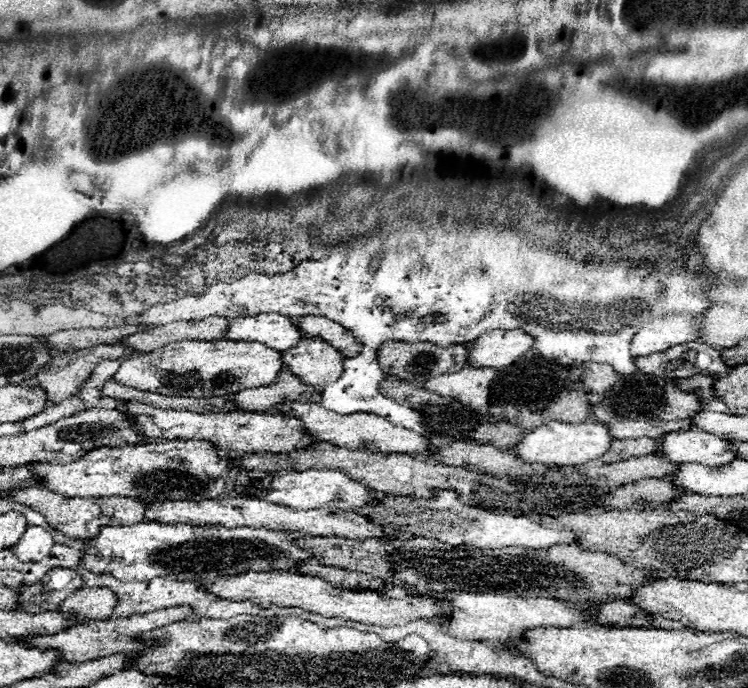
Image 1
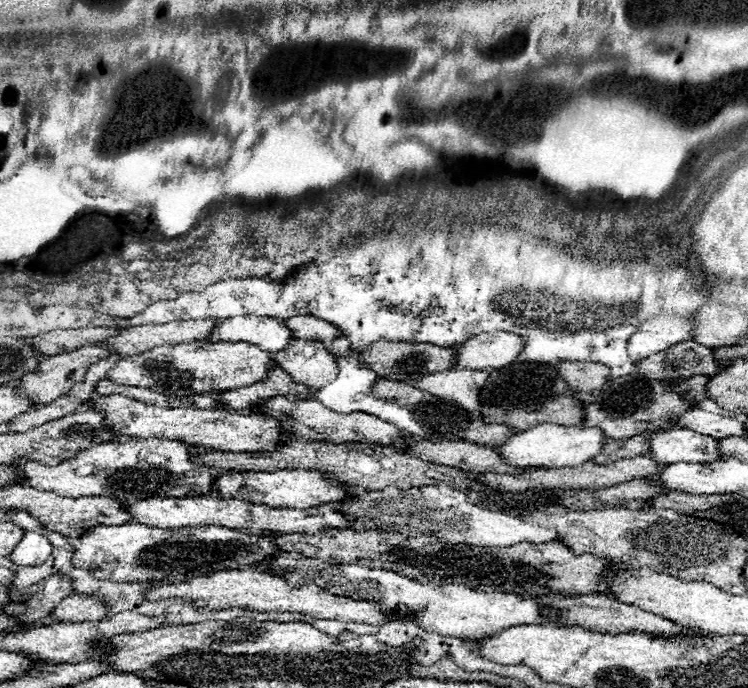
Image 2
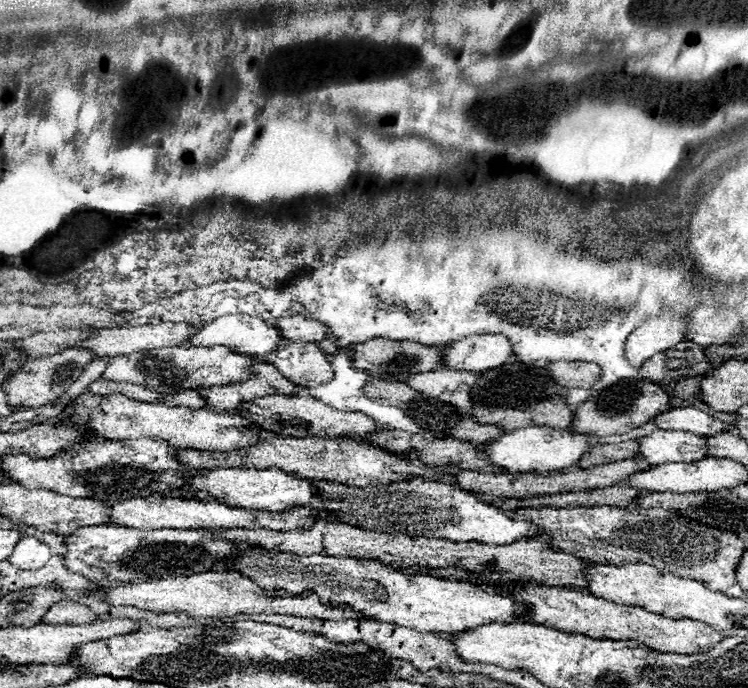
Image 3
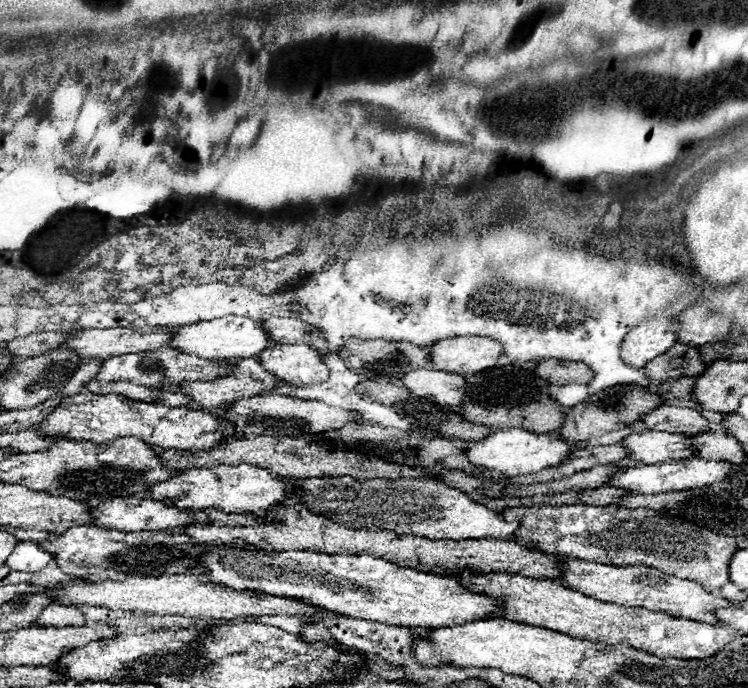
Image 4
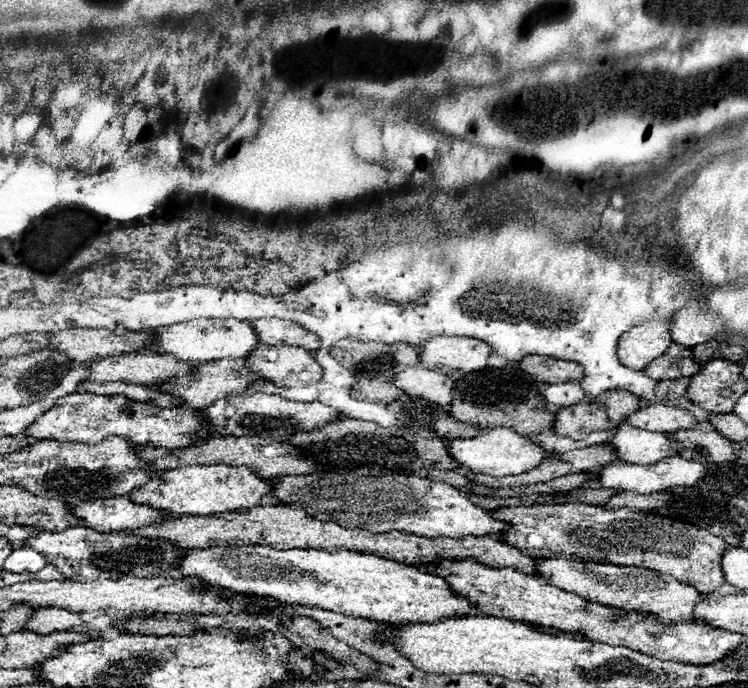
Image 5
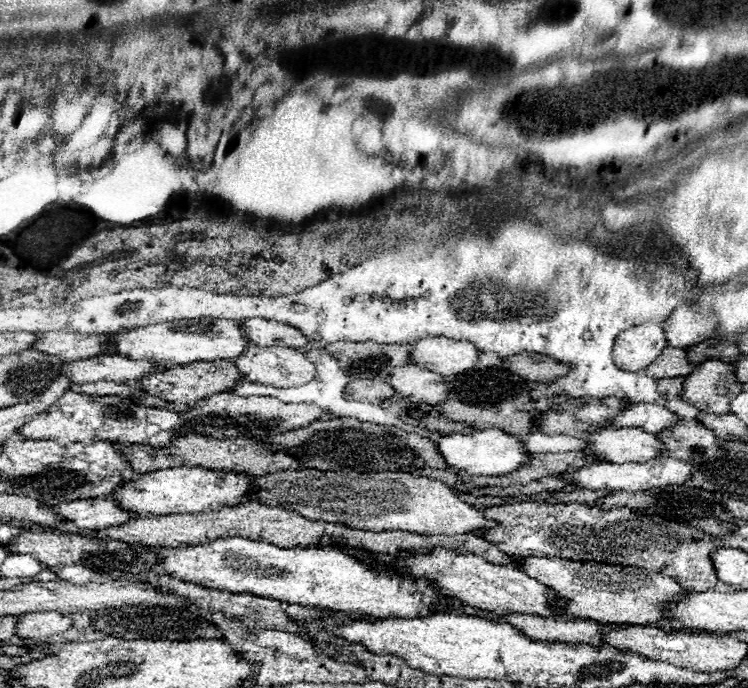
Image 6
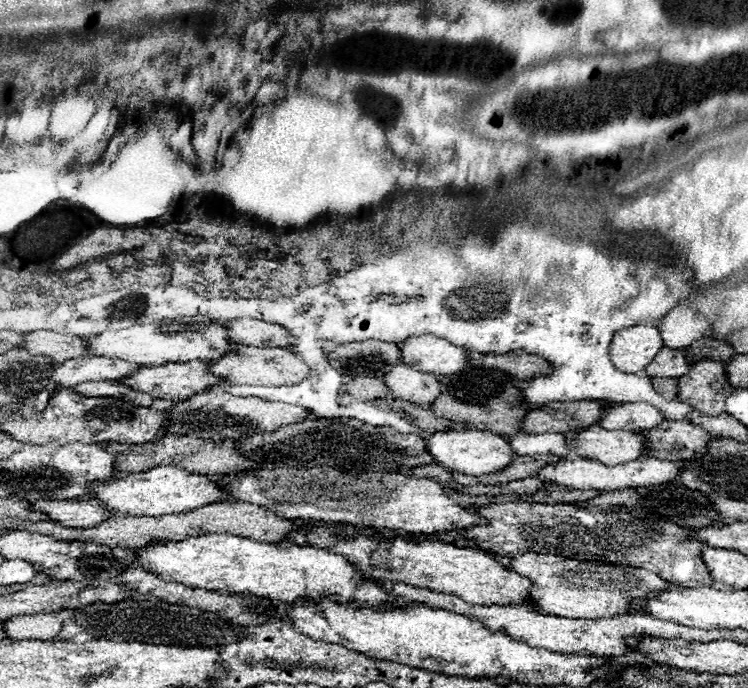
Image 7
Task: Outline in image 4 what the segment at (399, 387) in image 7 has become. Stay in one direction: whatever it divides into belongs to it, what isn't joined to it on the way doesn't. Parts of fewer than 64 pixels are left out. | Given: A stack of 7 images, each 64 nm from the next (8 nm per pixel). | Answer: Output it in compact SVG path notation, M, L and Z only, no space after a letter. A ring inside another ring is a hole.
M418 368L402 374L400 382L412 392L412 396L428 398L432 402L448 404L448 406L458 406L462 402L464 376L460 374Z

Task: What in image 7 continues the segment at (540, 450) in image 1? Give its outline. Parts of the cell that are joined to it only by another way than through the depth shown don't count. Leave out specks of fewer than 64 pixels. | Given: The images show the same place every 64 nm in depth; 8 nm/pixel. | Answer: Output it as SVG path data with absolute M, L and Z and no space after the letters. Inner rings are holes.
M450 430L450 432L434 432L424 438L426 450L434 456L438 466L448 468L450 472L462 472L468 476L482 476L488 472L502 470L514 460L514 454L510 450L510 444L492 432L480 432L480 430Z

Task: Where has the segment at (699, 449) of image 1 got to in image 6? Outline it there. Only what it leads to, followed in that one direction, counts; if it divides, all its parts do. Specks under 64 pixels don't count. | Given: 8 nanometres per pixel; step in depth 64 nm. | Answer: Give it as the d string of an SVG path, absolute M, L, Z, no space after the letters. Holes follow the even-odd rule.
M600 428L590 434L586 448L606 462L646 462L664 450L654 434L640 428Z

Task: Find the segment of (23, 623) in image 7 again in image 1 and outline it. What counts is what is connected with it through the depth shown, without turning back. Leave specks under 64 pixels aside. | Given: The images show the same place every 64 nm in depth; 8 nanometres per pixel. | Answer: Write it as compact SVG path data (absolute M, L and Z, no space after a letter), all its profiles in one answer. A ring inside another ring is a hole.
M82 588L76 590L72 596L68 596L58 612L62 614L74 614L78 620L90 620L90 618L110 618L114 610L114 594L108 588Z

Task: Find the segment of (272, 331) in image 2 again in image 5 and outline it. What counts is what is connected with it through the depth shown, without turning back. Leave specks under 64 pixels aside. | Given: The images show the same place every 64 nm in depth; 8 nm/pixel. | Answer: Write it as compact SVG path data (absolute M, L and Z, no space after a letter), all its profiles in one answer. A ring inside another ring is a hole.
M198 318L192 322L180 322L158 328L150 344L150 350L156 354L174 354L176 360L184 362L210 362L222 358L246 358L246 354L250 354L254 346L258 346L258 338L250 322L234 318L216 318L216 320Z

